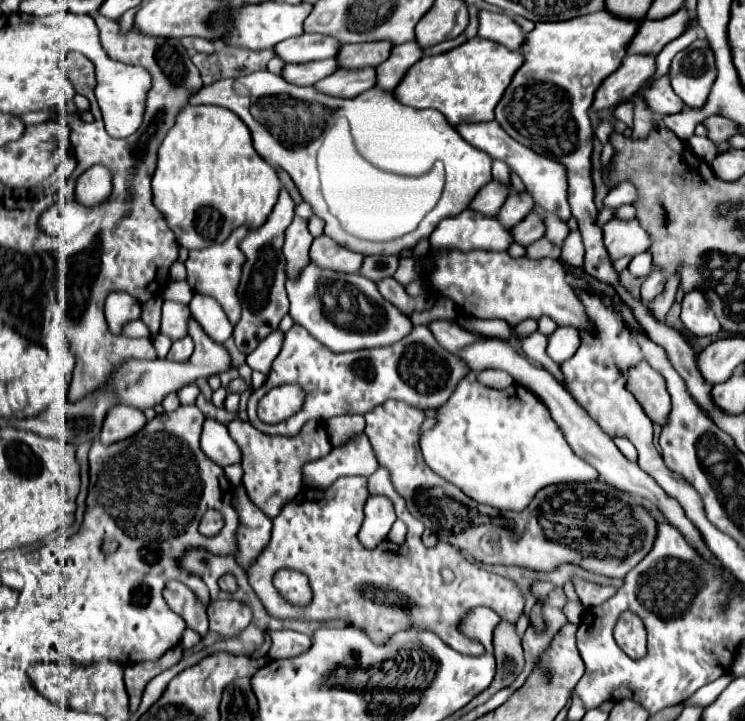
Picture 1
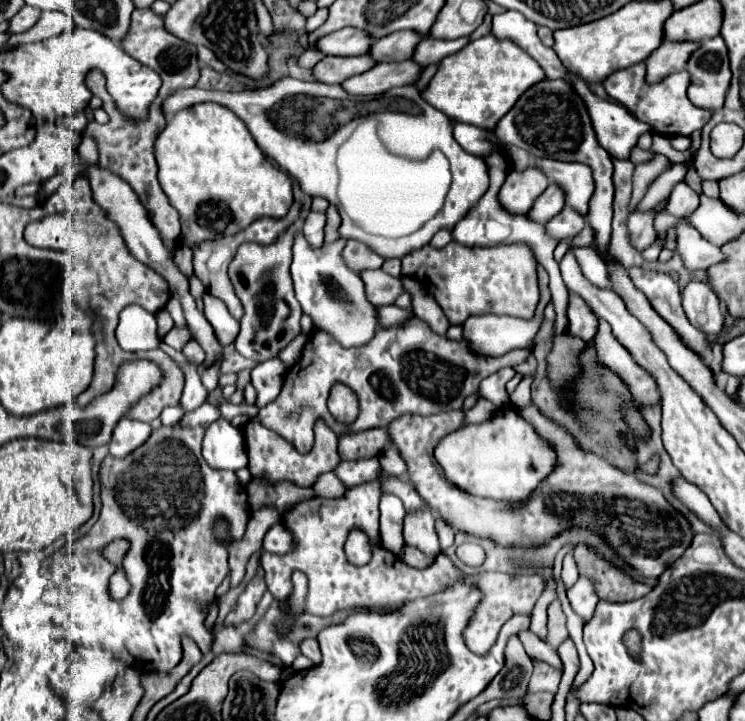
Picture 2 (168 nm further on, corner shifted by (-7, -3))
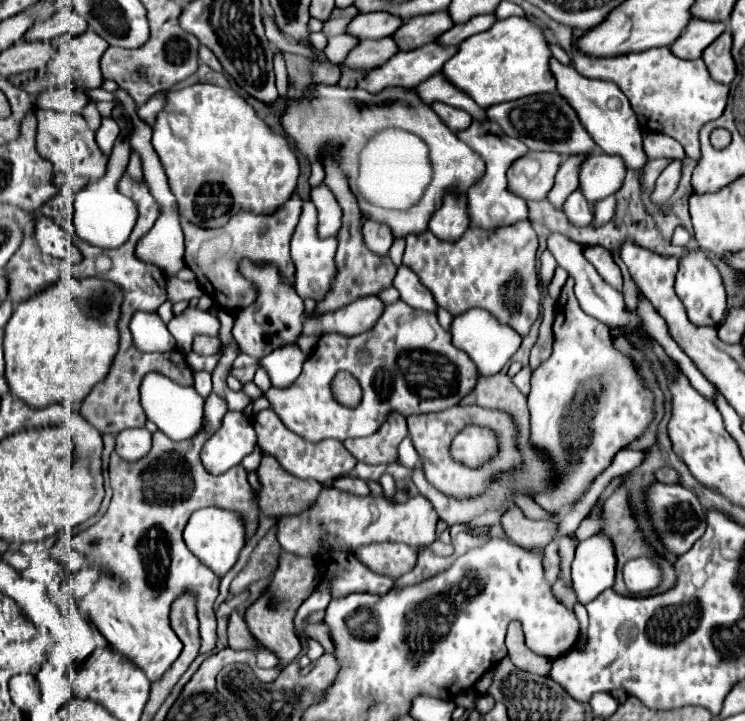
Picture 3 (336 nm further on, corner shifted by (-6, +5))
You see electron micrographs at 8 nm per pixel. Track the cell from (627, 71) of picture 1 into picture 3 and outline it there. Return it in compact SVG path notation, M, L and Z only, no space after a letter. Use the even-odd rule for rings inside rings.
M692 18L682 36L670 46L670 50L684 60L700 58L702 52L726 30L726 22L708 22Z

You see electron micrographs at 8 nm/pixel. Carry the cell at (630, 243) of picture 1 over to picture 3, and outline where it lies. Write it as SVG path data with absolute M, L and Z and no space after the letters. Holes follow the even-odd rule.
M672 160L664 172L658 176L656 180L656 188L652 192L652 200L656 204L662 204L666 202L678 188L678 182L680 182L680 176L682 176L682 162L680 160Z

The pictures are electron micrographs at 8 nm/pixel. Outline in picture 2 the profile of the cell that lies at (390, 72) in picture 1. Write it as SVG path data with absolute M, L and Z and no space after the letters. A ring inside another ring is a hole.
M423 38L415 52L413 52L413 60L417 60L417 64L421 68L427 68L429 64L441 62L445 56L459 52L465 44L469 42L469 38L457 38L457 40L435 40L435 38Z

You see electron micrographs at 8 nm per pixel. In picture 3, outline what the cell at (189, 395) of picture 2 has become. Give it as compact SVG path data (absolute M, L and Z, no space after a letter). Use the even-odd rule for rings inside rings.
M194 372L194 388L200 396L208 396L212 392L212 376L210 372Z

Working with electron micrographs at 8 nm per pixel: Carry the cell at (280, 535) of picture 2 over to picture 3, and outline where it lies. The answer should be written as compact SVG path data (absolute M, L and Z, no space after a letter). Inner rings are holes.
M325 487L312 508L300 514L282 516L278 520L278 542L282 550L310 558L328 548L336 552L354 552L360 546L378 542L404 542L412 548L424 548L436 540L436 522L438 516L432 504L420 494L410 498L410 502L396 504L388 502L384 496L380 496L380 500L376 496L362 498L333 487Z

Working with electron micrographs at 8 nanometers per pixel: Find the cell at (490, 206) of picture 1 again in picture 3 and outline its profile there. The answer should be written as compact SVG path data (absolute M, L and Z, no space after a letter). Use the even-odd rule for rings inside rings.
M528 152L508 170L508 186L524 200L544 200L562 162L558 152Z

